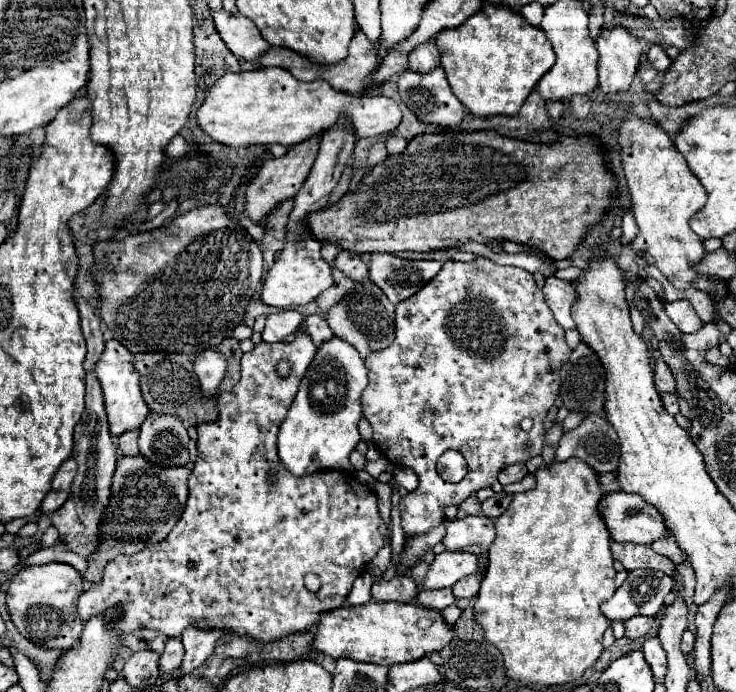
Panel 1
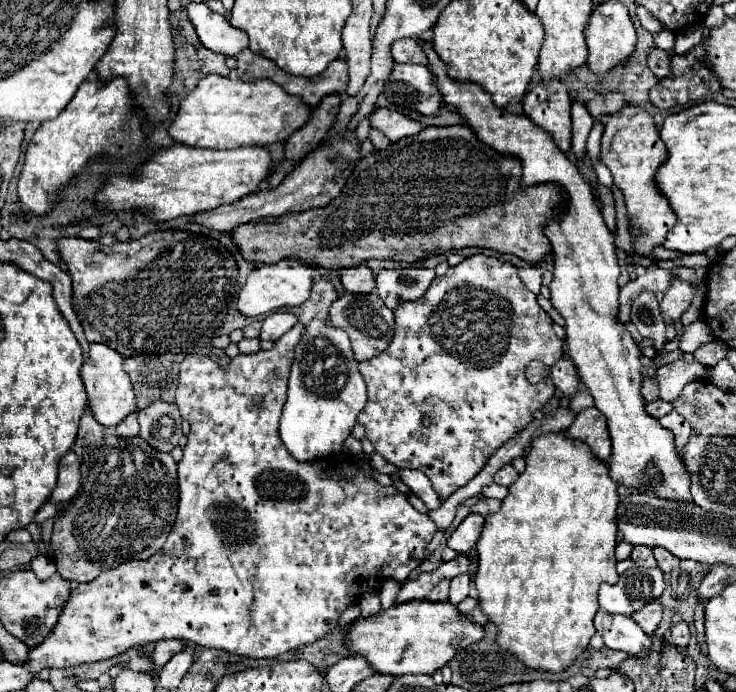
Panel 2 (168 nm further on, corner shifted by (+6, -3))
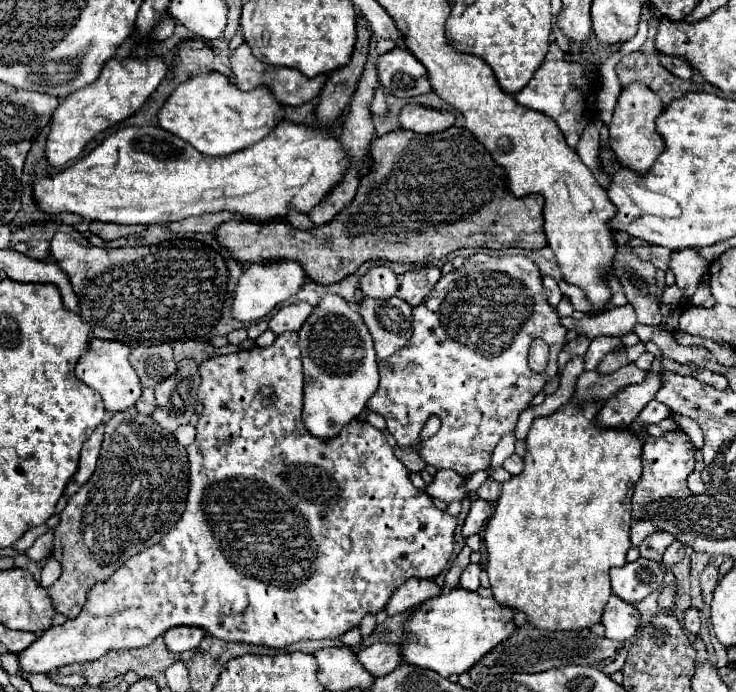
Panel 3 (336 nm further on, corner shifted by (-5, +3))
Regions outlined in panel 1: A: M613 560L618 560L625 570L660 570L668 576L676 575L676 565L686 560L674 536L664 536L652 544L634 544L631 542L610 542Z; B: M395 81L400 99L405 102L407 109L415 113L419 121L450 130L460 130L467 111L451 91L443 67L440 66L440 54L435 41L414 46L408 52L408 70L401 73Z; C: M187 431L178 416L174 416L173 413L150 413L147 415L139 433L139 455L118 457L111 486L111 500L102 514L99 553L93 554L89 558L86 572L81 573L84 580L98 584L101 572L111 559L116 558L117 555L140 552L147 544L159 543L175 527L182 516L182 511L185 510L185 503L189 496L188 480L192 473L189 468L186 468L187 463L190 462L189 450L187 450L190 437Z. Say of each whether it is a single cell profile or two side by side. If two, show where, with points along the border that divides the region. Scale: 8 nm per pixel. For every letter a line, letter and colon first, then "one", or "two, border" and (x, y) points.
A: two, border (650, 545), (654, 551), (665, 555), (676, 564)
B: two, border (439, 66), (424, 73), (408, 69)
C: two, border (139, 455), (142, 455), (151, 463), (162, 467), (185, 467)

